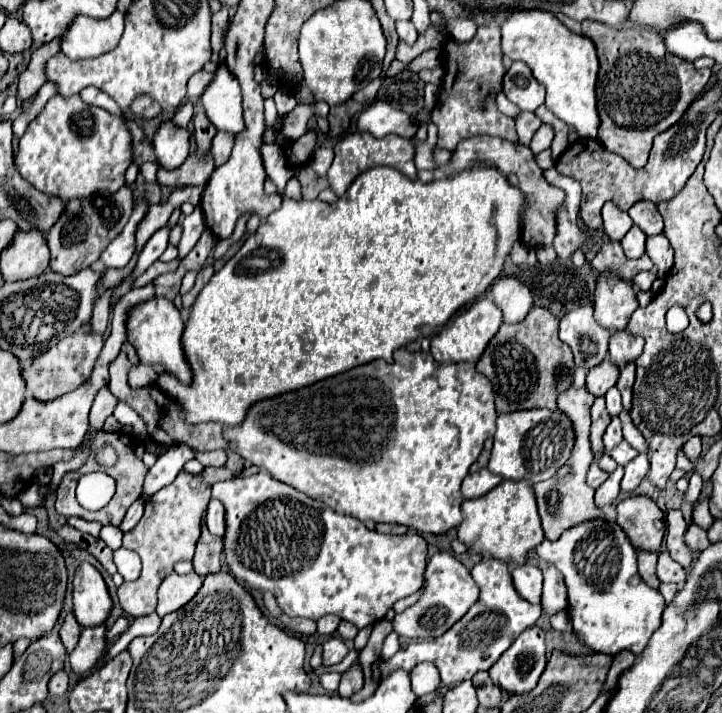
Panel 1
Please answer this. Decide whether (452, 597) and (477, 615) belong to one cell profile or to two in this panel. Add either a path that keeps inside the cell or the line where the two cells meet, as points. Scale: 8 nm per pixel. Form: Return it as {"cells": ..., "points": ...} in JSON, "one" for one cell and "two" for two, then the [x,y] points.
{"cells":"two","points":[[408,641],[439,638],[466,615],[466,612],[472,608],[480,597],[480,587],[472,578],[471,571]]}

